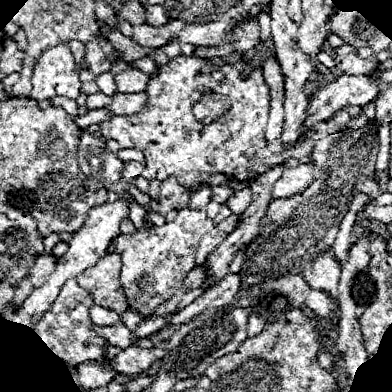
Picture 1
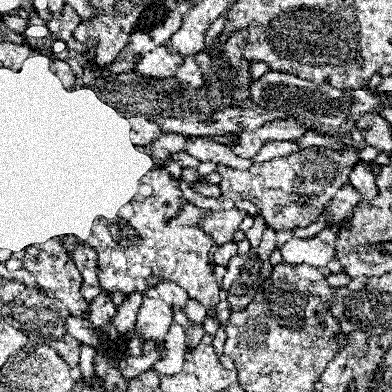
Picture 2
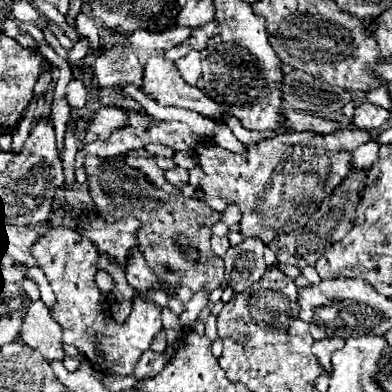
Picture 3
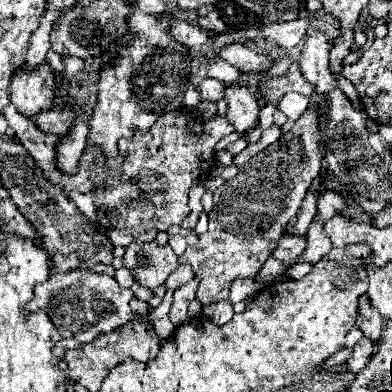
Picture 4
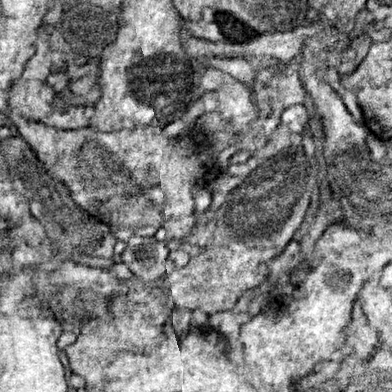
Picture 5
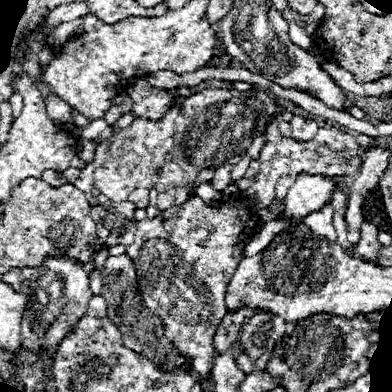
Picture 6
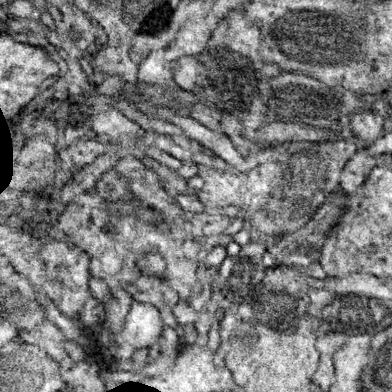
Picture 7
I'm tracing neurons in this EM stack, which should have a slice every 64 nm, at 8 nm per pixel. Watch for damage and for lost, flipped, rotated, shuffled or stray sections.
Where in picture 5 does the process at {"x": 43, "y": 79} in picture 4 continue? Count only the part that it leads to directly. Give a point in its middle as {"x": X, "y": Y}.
{"x": 33, "y": 100}

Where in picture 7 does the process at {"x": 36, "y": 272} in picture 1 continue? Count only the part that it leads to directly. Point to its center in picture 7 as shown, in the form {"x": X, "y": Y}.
{"x": 391, "y": 214}

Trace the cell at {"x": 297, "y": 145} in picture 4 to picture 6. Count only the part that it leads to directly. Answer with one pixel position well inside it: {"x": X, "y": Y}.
{"x": 199, "y": 132}

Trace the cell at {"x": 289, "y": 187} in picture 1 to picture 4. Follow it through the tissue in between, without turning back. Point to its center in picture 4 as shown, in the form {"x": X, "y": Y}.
{"x": 291, "y": 105}

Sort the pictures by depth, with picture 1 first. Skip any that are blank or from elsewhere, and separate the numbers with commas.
1, 2, 7, 3, 6, 5, 4

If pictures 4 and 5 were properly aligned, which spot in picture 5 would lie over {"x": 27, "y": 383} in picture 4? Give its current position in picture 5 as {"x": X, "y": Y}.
{"x": 30, "y": 380}

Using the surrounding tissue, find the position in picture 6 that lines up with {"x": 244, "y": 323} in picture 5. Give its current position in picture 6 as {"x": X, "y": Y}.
{"x": 97, "y": 116}

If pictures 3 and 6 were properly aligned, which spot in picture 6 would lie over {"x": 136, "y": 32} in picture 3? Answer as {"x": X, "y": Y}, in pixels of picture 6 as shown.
{"x": 371, "y": 182}

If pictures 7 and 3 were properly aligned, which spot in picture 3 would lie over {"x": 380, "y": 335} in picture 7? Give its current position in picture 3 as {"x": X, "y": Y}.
{"x": 380, "y": 339}

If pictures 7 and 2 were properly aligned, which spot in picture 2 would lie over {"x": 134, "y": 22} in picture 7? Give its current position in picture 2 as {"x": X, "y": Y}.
{"x": 127, "y": 21}

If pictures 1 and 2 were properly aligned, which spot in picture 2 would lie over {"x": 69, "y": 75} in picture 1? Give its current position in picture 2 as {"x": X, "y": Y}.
{"x": 192, "y": 365}

